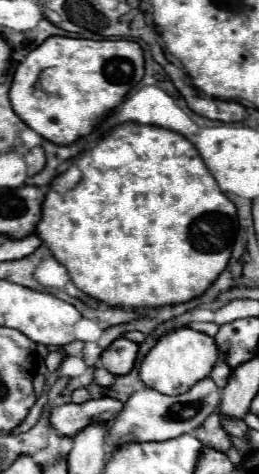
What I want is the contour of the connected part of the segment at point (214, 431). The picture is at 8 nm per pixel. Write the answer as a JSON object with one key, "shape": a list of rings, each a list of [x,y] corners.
{"shape":[[[211,414],[211,418],[207,418],[193,434],[203,442],[203,446],[213,448],[217,452],[227,452],[231,448],[231,434],[221,428],[219,414]]]}

